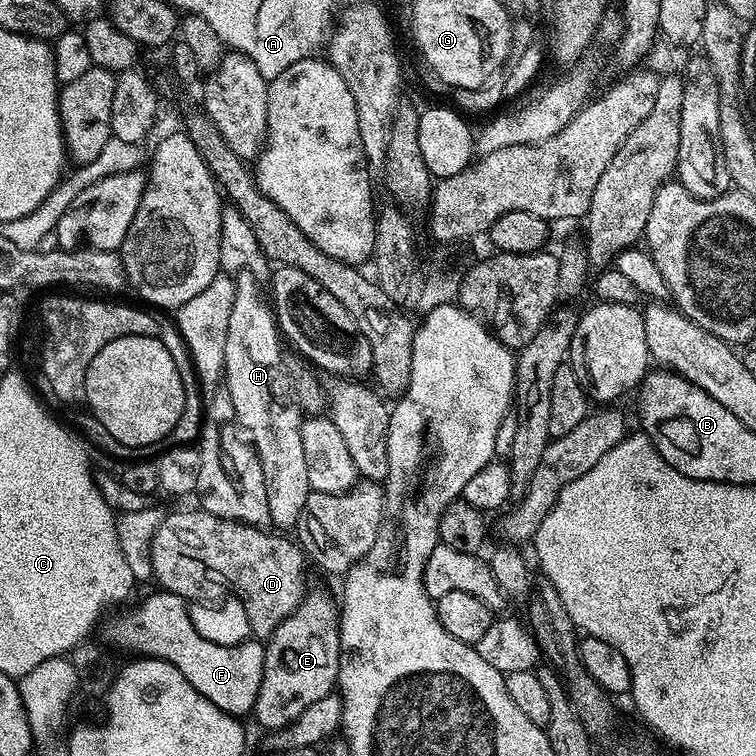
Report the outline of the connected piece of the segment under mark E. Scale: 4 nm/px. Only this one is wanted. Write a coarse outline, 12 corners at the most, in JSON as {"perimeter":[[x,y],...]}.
{"perimeter":[[324,588],[264,644],[254,717],[284,728],[340,678],[340,610]]}

